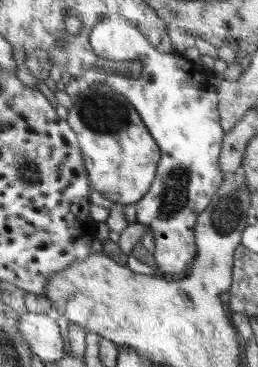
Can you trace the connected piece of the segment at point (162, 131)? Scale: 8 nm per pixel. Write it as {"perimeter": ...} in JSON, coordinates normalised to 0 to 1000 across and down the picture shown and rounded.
{"perimeter":[[[411,44],[380,68],[360,74],[345,95],[345,114],[360,136],[407,166],[473,169],[512,163],[547,169],[539,199],[519,213],[481,202],[419,204],[407,229],[438,248],[484,259],[504,281],[539,302],[558,343],[605,384],[624,414],[605,480],[578,523],[527,550],[527,599],[562,610],[593,635],[601,676],[593,698],[616,725],[620,749],[655,744],[725,744],[729,725],[752,714],[764,692],[760,610],[775,583],[822,550],[829,529],[868,501],[860,458],[853,452],[860,371],[872,351],[845,322],[837,283],[837,240],[806,223],[806,185],[760,166],[721,163],[717,153],[674,153],[674,142],[628,144],[547,93],[543,76],[516,71],[496,49]]]}

